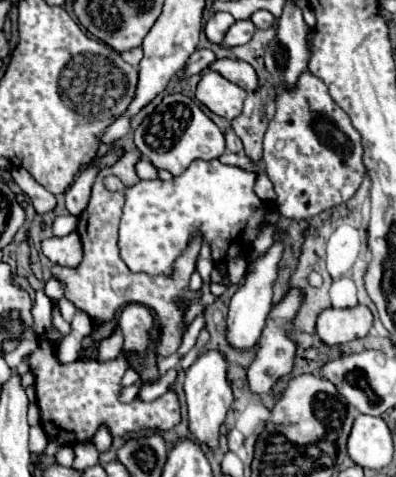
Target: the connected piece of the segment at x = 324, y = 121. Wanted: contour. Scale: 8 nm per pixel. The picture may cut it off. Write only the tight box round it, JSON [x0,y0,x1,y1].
[263,71,365,221]

